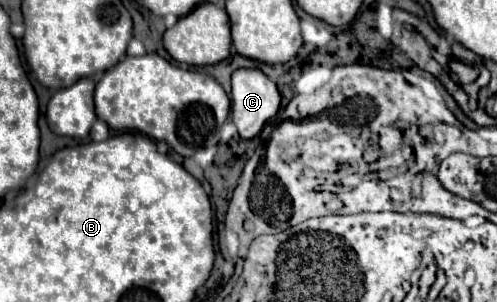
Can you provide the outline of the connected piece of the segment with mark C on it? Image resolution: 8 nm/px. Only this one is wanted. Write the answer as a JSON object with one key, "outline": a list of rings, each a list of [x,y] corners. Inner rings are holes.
{"outline":[[[237,69],[231,75],[231,119],[239,129],[239,135],[243,139],[253,139],[255,135],[259,135],[259,131],[263,129],[263,125],[277,115],[279,107],[281,107],[281,95],[277,85],[259,69]]]}

